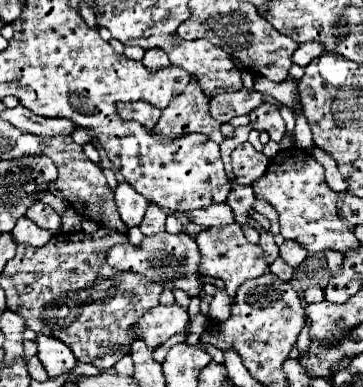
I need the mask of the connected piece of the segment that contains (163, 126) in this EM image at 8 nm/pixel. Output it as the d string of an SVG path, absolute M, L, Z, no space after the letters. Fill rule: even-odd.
M190 80L184 94L176 96L152 128L156 136L174 140L190 132L198 132L208 136L214 142L222 142L224 136L220 134L220 122L216 122L208 112L208 98L196 88L196 82Z

